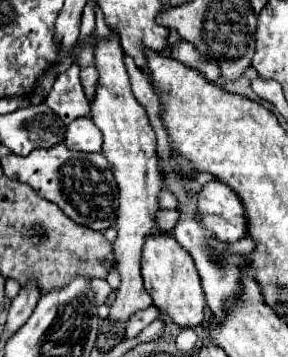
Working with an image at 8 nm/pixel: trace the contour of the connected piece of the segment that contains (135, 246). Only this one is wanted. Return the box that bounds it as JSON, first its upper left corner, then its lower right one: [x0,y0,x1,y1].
[90,34,164,328]

